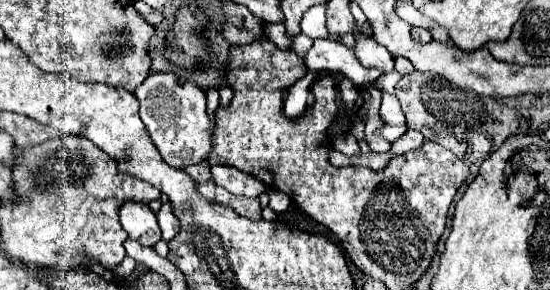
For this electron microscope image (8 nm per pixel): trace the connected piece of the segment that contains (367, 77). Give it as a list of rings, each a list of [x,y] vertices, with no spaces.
[[[326,39],[314,41],[312,49],[304,57],[304,63],[310,71],[344,75],[356,85],[370,85],[382,75],[382,69],[378,67],[364,67],[352,49],[344,47],[338,41],[326,41]]]

